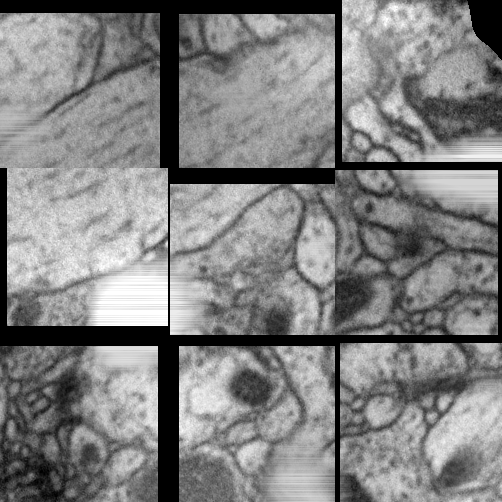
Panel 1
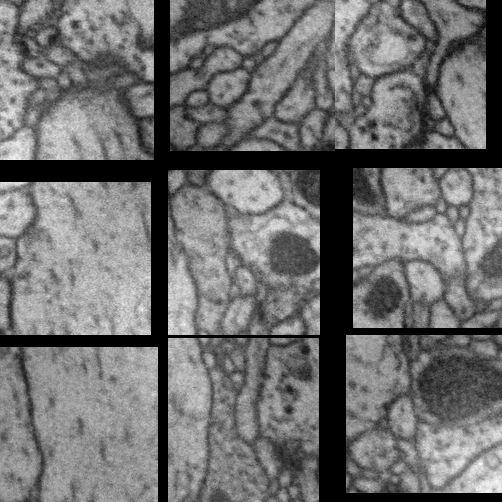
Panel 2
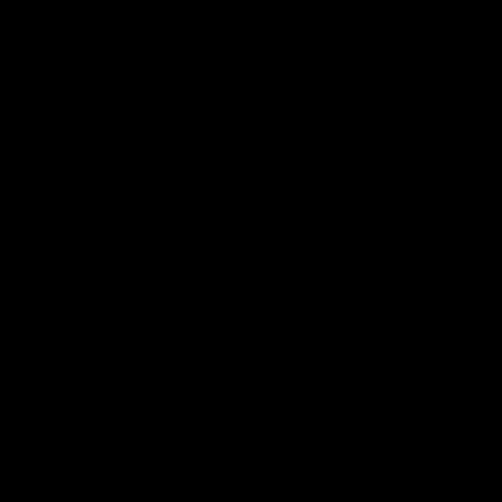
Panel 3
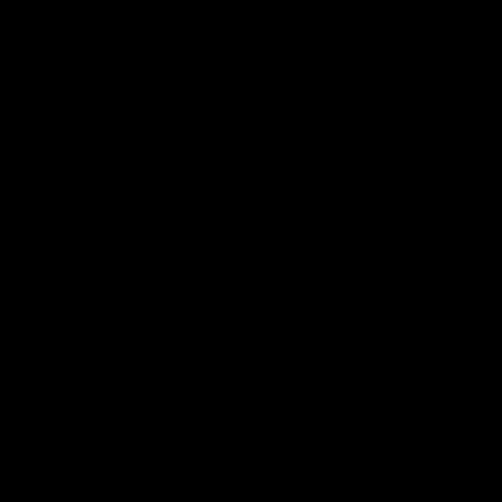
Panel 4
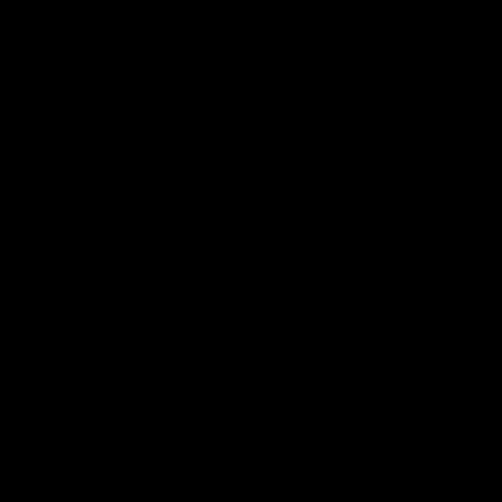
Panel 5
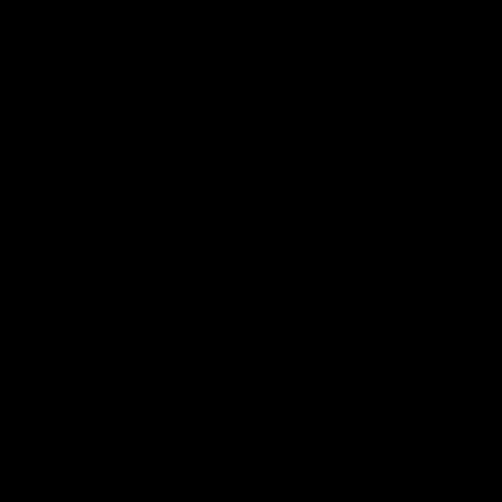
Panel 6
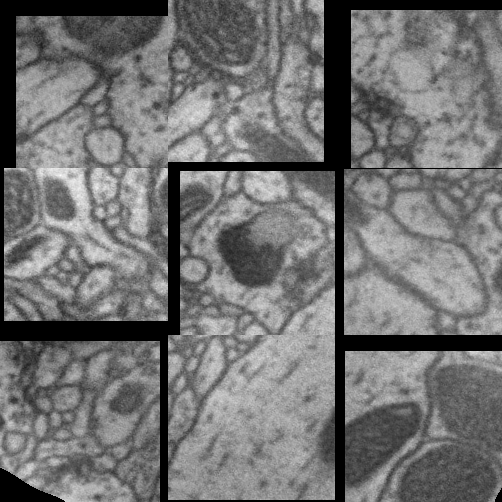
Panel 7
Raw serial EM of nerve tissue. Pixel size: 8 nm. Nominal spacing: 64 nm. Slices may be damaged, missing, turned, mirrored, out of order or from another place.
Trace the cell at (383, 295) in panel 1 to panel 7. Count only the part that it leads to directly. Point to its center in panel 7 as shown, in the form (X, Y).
(194, 187)

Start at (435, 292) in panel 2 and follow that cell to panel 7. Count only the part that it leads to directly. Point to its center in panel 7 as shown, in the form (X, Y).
(101, 183)

